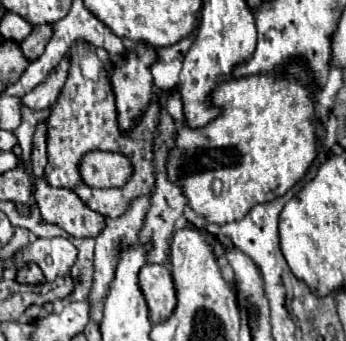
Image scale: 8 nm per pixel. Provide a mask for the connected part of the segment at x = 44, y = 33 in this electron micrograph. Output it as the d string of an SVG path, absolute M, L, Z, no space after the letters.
M44 23L44 25L38 25L36 29L32 29L32 33L20 43L24 55L32 61L36 57L40 57L44 53L44 47L48 43L48 39L52 37L52 25Z

